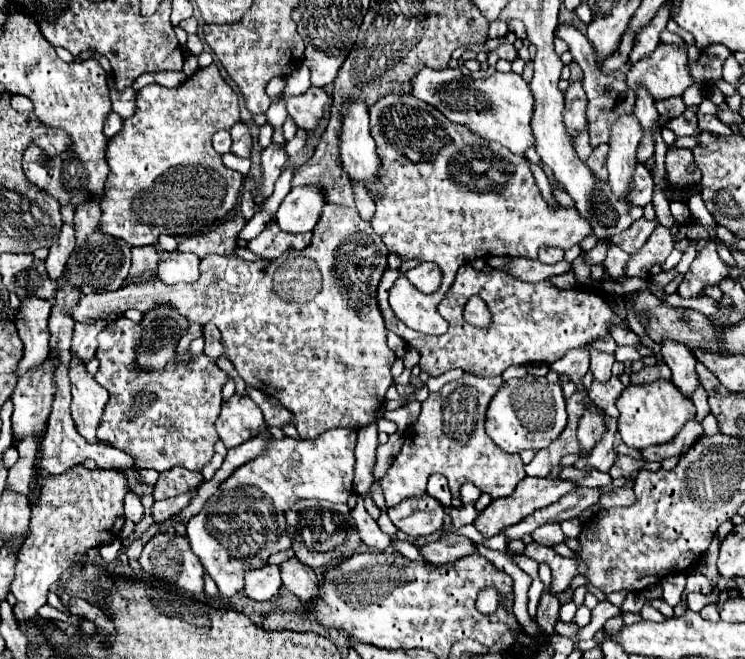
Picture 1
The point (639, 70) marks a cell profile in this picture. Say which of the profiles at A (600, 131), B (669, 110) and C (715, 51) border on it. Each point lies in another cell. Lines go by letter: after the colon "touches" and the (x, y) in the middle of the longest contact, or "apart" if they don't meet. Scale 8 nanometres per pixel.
A: touches (627, 85)
B: touches (668, 99)
C: touches (689, 73)

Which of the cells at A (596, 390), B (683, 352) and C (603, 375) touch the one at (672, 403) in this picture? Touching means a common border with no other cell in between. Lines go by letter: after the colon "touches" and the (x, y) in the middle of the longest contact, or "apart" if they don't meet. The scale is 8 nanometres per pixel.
A: touches (616, 404)
B: touches (680, 390)
C: apart

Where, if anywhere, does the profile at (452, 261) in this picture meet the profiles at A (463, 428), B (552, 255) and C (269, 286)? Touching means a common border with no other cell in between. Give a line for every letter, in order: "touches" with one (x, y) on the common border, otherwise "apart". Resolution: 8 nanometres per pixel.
A: apart
B: touches (548, 246)
C: touches (379, 236)

